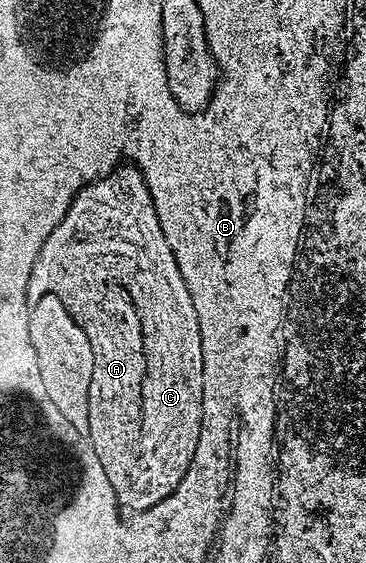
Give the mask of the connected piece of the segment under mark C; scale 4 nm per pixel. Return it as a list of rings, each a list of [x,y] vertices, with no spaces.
[[[116,165],[114,170],[96,177],[88,186],[83,186],[77,191],[75,198],[72,199],[69,208],[65,212],[65,216],[61,220],[61,224],[57,224],[57,228],[53,228],[53,232],[45,240],[45,244],[39,247],[39,255],[37,256],[37,260],[34,261],[27,280],[27,293],[30,297],[36,298],[43,294],[48,294],[51,288],[59,288],[63,284],[69,286],[69,288],[73,288],[71,282],[75,282],[75,278],[79,278],[79,270],[84,270],[85,268],[95,270],[95,274],[115,274],[115,278],[119,278],[120,282],[128,282],[128,298],[135,305],[135,311],[140,320],[141,336],[143,337],[143,359],[145,360],[145,368],[147,369],[147,375],[143,377],[143,387],[146,393],[144,408],[147,450],[145,451],[145,457],[143,457],[143,466],[139,466],[139,470],[135,470],[135,474],[123,474],[123,478],[119,478],[119,486],[111,486],[115,501],[120,506],[120,509],[127,510],[130,513],[139,513],[143,510],[148,510],[153,504],[164,502],[175,491],[177,484],[181,484],[181,480],[185,476],[185,472],[197,452],[197,440],[201,436],[201,416],[203,415],[203,409],[201,408],[201,388],[203,387],[201,384],[201,372],[203,371],[203,361],[201,360],[201,334],[199,332],[199,325],[197,324],[197,314],[193,308],[193,298],[189,296],[189,288],[185,288],[185,280],[181,276],[179,265],[169,248],[169,242],[165,240],[165,234],[161,232],[159,217],[155,212],[155,205],[151,200],[147,181],[143,179],[143,173],[140,172],[138,165]]]

